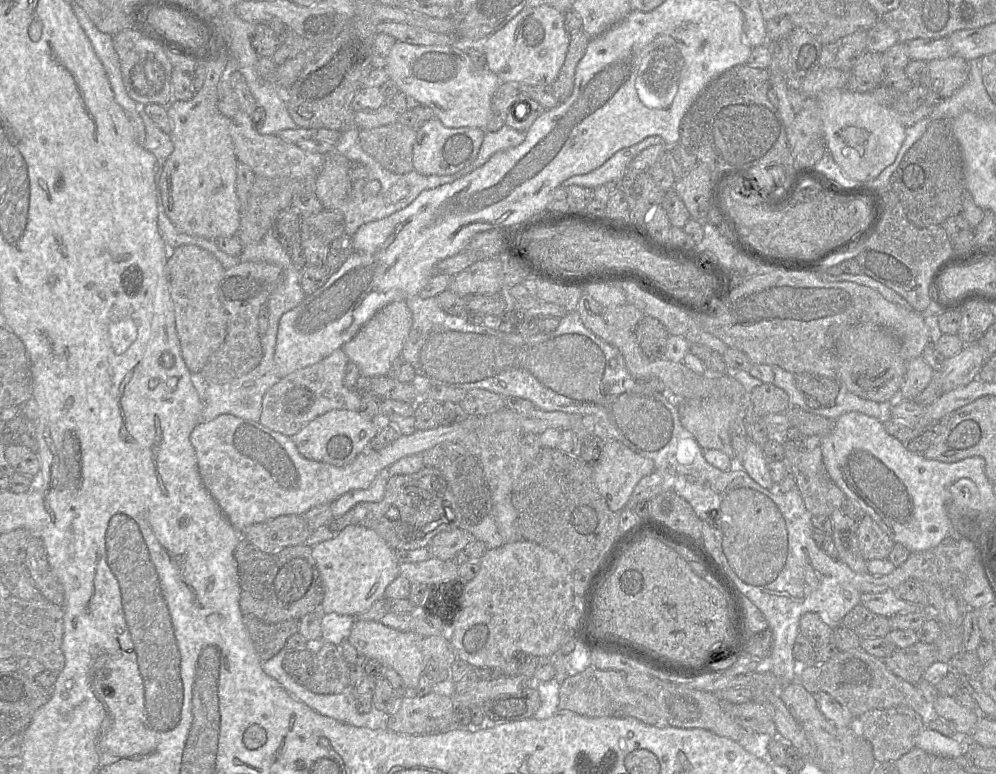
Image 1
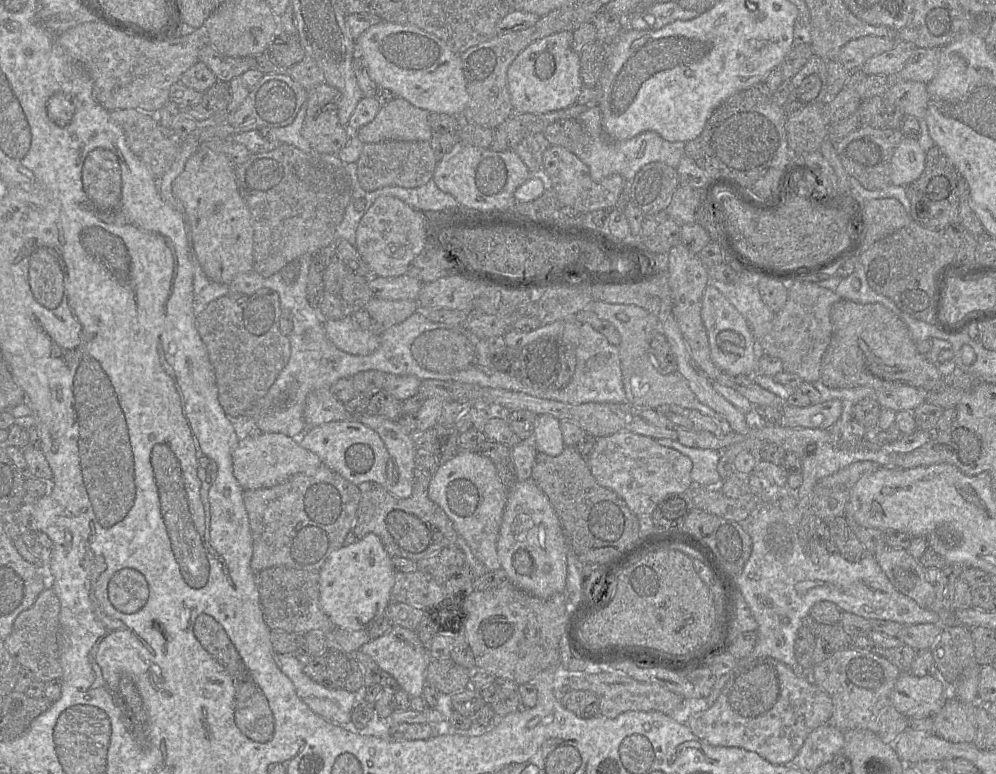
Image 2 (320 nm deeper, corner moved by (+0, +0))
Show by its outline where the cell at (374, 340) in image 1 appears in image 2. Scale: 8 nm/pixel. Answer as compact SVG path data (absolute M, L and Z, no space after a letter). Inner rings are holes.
M351 311L341 319L323 319L323 327L328 339L340 350L352 355L368 355L379 347L379 335L360 326L352 319Z

